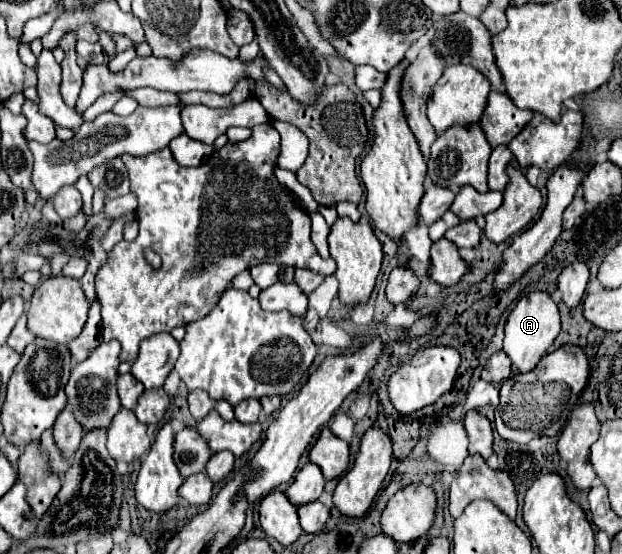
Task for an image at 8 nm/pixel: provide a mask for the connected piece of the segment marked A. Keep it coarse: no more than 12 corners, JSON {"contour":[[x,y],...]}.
{"contour":[[548,291],[524,295],[506,321],[504,353],[520,373],[560,333]]}

